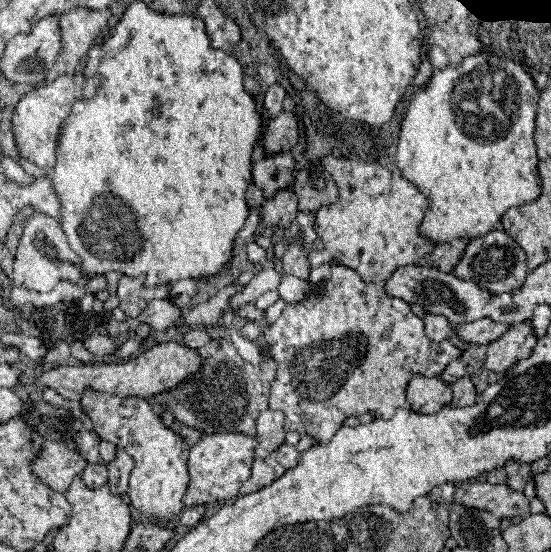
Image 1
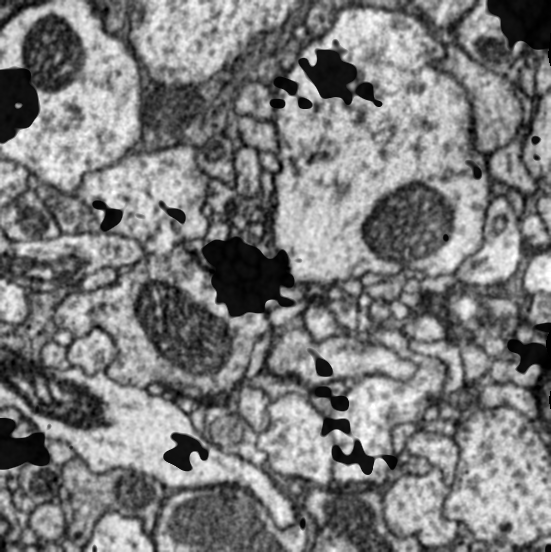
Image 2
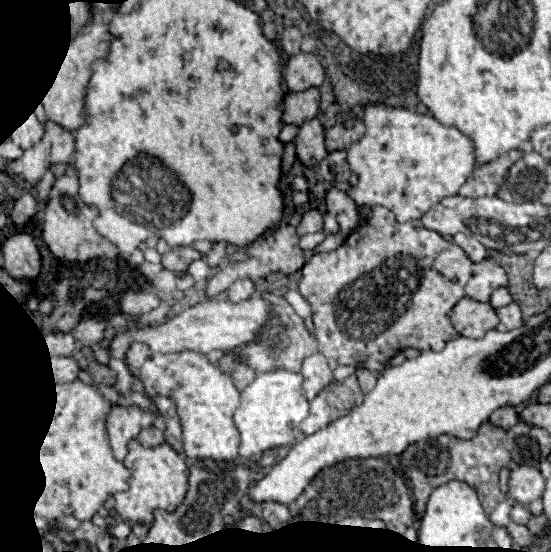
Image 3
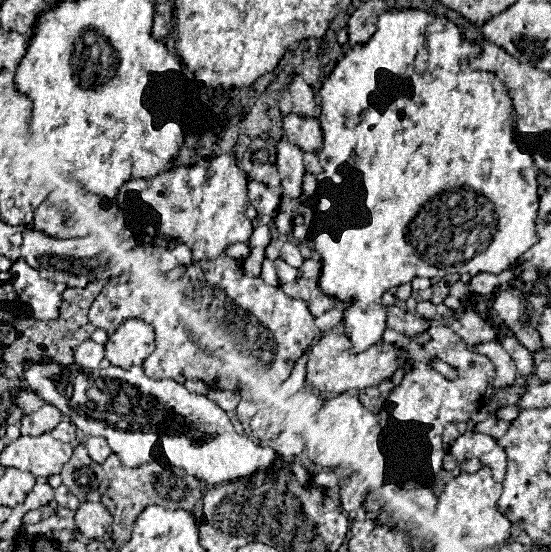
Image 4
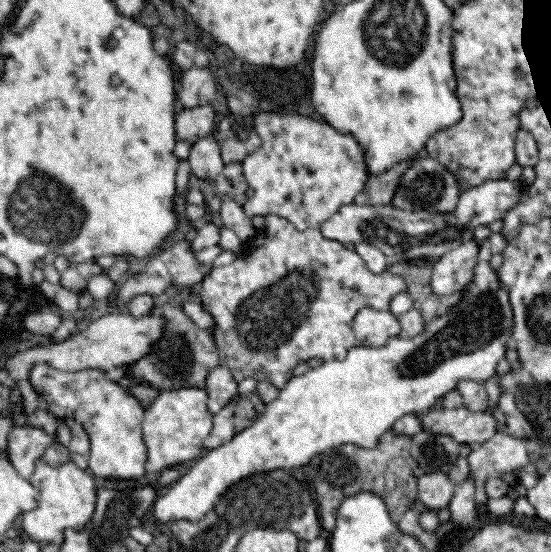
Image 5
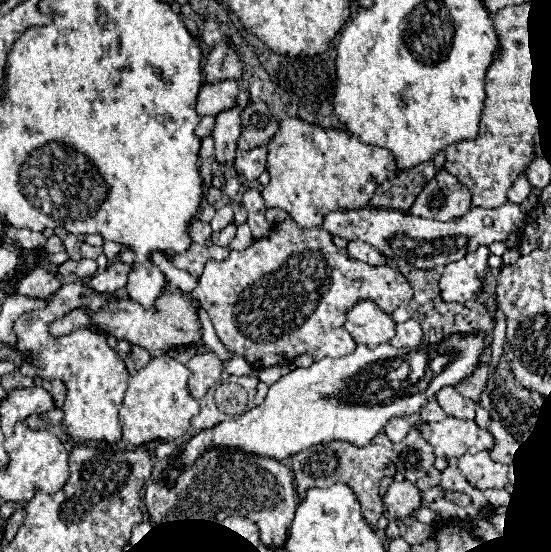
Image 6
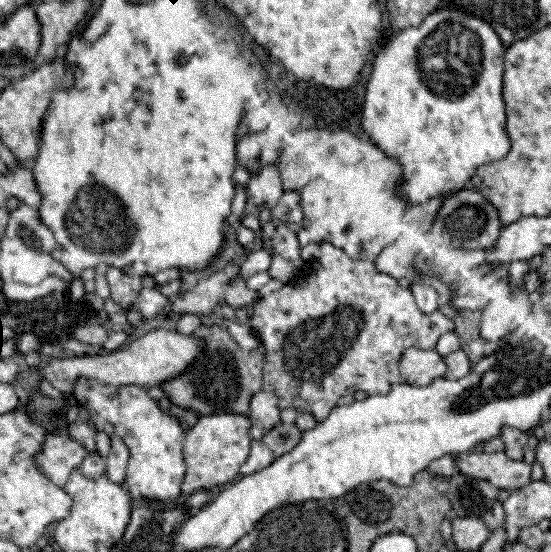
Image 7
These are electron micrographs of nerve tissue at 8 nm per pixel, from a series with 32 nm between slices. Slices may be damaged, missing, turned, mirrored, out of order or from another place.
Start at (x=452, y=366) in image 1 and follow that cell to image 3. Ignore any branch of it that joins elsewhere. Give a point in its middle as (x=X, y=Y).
(x=501, y=298)

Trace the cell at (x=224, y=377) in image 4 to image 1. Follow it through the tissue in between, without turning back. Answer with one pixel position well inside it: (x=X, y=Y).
(x=349, y=351)

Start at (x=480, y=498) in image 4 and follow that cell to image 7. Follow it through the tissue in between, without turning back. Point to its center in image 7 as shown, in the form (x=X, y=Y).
(x=100, y=511)

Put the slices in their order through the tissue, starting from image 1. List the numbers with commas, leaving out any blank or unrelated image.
1, 7, 5, 3, 2, 6, 4

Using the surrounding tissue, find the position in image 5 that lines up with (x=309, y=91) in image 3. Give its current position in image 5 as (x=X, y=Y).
(x=203, y=104)

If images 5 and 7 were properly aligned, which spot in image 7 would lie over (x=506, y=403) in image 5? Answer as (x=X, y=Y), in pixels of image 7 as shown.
(x=545, y=451)

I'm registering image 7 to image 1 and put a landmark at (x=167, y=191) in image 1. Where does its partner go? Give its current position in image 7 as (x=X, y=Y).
(x=150, y=179)

